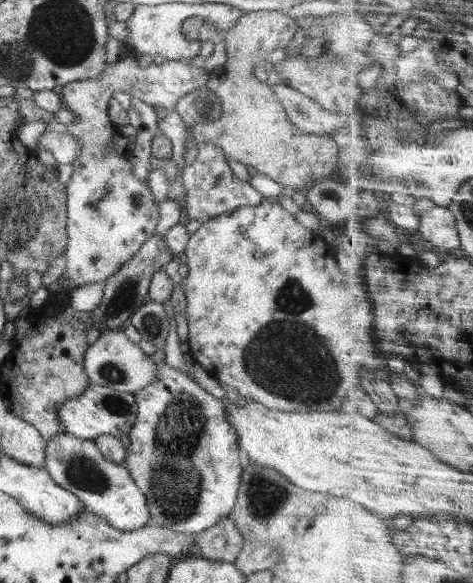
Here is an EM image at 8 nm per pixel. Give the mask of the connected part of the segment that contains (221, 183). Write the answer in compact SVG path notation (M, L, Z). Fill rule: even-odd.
M199 143L199 155L193 163L185 165L181 171L181 185L184 189L184 220L205 223L222 214L233 212L242 206L259 205L265 199L251 183L240 181L227 163L227 156L215 143Z

